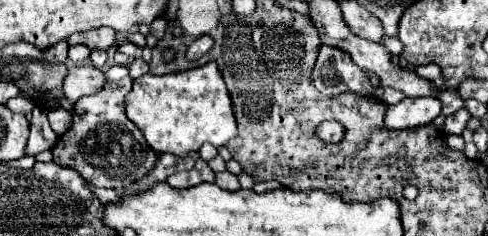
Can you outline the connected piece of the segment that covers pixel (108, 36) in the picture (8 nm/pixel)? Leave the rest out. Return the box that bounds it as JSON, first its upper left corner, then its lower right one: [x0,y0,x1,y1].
[67,29,115,49]

